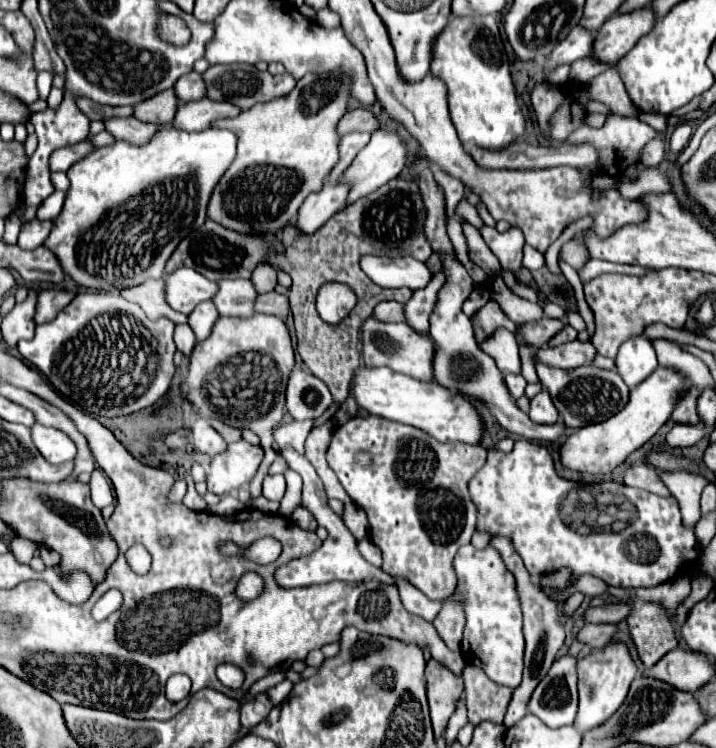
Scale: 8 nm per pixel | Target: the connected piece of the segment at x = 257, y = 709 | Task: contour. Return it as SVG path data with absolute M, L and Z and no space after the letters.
M258 693L254 699L242 703L242 731L248 731L248 727L264 721L272 709L270 697L266 693Z

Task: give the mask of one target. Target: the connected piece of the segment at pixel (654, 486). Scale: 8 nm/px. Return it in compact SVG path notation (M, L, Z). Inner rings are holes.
M646 465L630 467L630 471L624 473L624 483L626 483L628 487L646 489L646 491L656 493L656 495L660 495L660 497L670 497L670 491L668 491L666 485L662 483L662 479L656 475L654 469L648 469Z

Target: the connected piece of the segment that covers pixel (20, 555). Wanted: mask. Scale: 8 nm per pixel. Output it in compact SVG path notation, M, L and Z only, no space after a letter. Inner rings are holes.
M14 537L12 543L10 543L10 549L12 549L14 557L22 564L29 564L37 547L38 544L22 537Z

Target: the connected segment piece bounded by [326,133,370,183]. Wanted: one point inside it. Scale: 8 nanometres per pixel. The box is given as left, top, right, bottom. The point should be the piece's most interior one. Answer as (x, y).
(350, 144)

